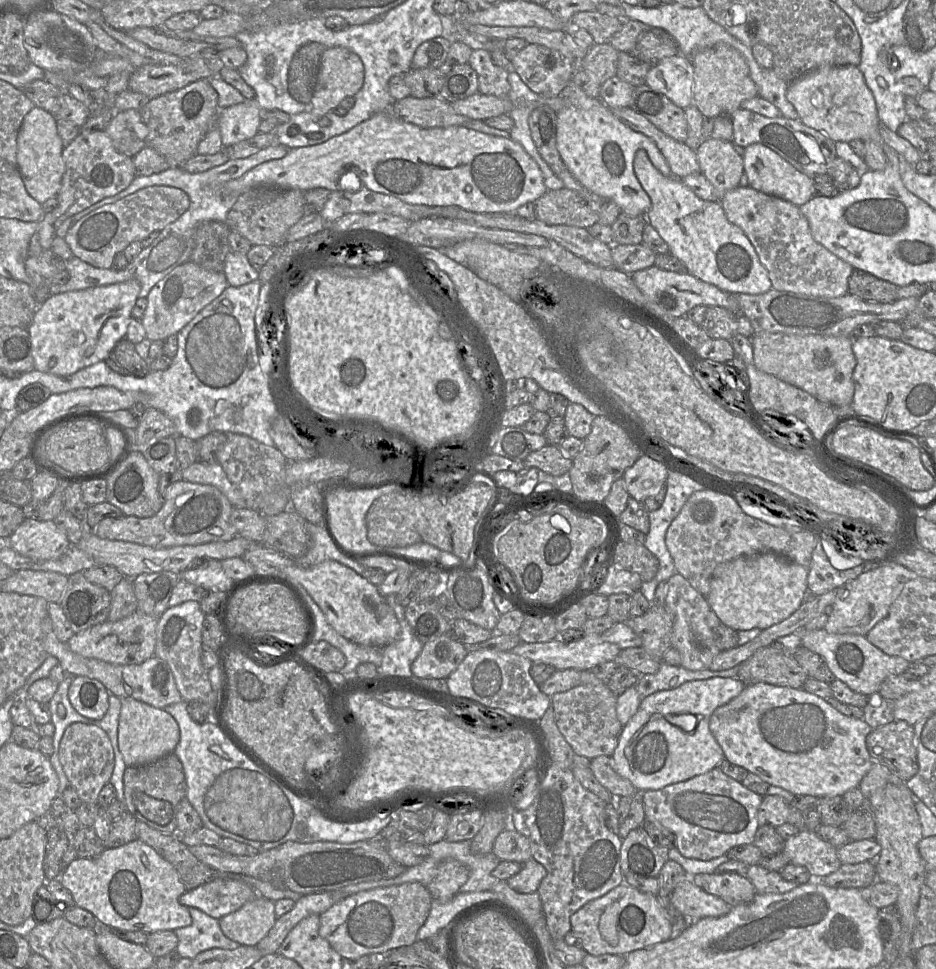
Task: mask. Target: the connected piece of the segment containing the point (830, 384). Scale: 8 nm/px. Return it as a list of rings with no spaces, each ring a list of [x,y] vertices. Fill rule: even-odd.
[[[758,332],[752,336],[751,342],[753,363],[760,371],[804,390],[822,402],[851,408],[854,397],[853,371],[856,366],[852,336]]]

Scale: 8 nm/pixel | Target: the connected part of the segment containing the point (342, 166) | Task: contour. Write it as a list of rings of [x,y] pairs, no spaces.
[[[376,113],[368,120],[356,125],[351,130],[330,138],[329,140],[314,146],[292,148],[288,151],[286,156],[281,159],[274,159],[246,172],[243,176],[223,183],[220,188],[220,193],[223,196],[238,197],[244,192],[255,187],[277,187],[280,189],[295,189],[303,192],[309,191],[314,188],[324,188],[329,191],[339,191],[339,179],[341,175],[347,171],[352,170],[360,177],[361,184],[378,193],[394,196],[408,204],[413,205],[427,205],[427,206],[459,206],[465,210],[477,213],[514,213],[517,208],[528,203],[535,202],[538,198],[547,192],[544,184],[543,174],[532,159],[532,157],[524,150],[524,148],[511,138],[498,137],[485,134],[465,126],[449,126],[449,127],[436,127],[436,128],[421,128],[411,123],[407,123],[389,113]]]

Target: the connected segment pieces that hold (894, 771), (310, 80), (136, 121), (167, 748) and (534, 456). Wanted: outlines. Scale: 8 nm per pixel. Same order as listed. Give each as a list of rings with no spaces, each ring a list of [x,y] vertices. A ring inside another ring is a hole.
[[[894,720],[873,729],[866,737],[866,747],[874,762],[883,765],[893,779],[906,783],[918,772],[914,727],[903,720]]]
[[[318,42],[301,46],[293,55],[288,70],[288,92],[309,107],[317,83],[321,57],[327,48]]]
[[[129,109],[115,113],[106,133],[118,152],[133,158],[146,146],[149,129],[142,121],[141,112]]]
[[[123,698],[118,725],[118,746],[127,767],[141,766],[173,753],[180,739],[176,720],[164,709],[133,698]]]
[[[549,445],[533,451],[522,461],[524,467],[535,467],[553,476],[565,475],[572,466],[569,459],[559,445]]]

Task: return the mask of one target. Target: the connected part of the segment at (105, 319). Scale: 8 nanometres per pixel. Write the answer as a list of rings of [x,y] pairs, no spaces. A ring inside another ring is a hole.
[[[131,279],[122,283],[52,294],[42,305],[38,305],[33,320],[27,328],[34,369],[58,376],[67,376],[99,361],[105,361],[115,344],[126,337],[132,318],[132,309],[139,297],[140,289],[140,283]]]

